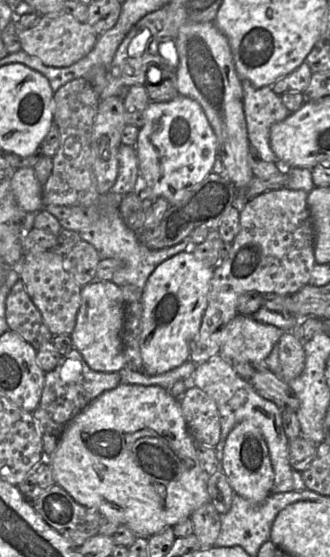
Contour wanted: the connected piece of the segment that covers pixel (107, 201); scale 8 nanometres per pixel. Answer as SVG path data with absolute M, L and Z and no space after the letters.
M109 191L100 195L89 207L47 205L43 209L57 218L64 229L75 231L83 241L90 243L97 250L100 260L114 258L123 262L123 268L114 274L111 282L118 286L131 284L143 289L157 266L189 247L190 238L187 237L184 241L169 248L158 250L147 248L138 241L135 232L125 224L121 217L117 202L120 198L122 200L123 195Z

